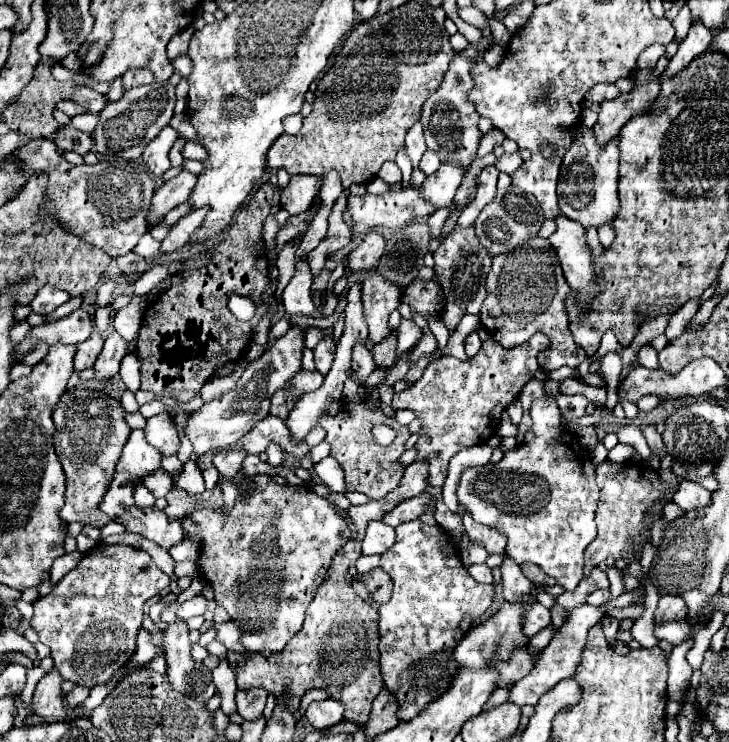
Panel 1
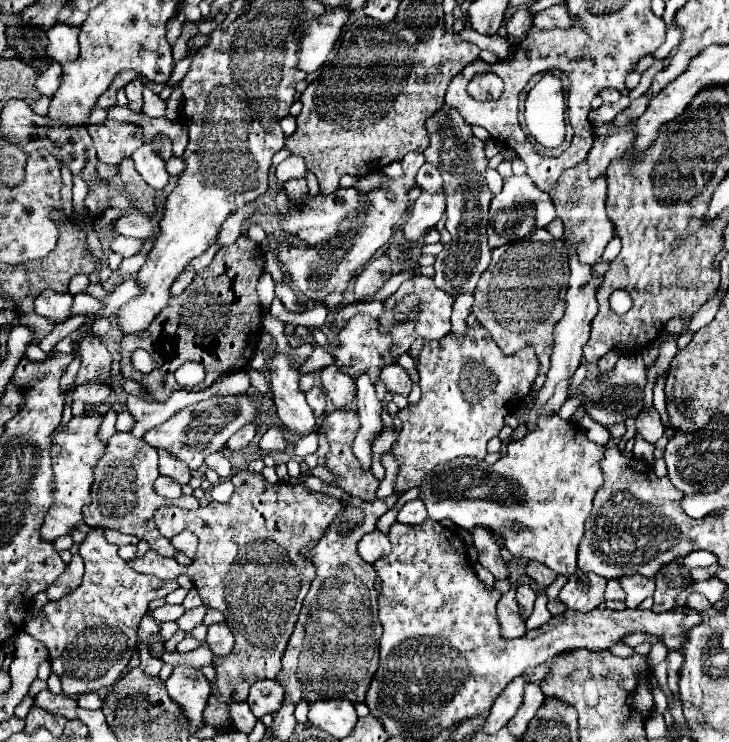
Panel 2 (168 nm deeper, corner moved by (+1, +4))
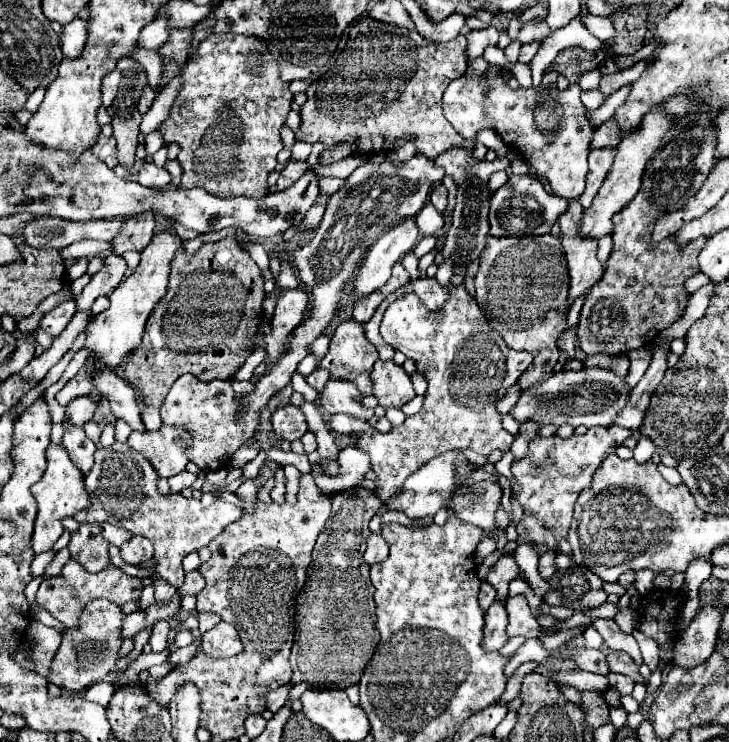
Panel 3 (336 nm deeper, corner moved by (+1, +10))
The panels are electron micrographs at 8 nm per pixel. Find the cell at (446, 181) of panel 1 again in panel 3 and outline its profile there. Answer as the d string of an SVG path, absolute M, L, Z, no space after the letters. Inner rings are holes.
M413 218L400 222L398 226L382 234L382 238L378 238L368 250L366 260L362 262L360 272L354 278L354 300L384 286L390 278L392 266L412 250L412 246L418 242L418 236L420 230Z

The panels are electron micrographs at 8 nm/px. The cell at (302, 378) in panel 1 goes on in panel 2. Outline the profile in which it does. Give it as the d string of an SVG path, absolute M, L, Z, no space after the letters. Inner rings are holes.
M314 386L314 388L306 394L306 400L308 400L308 404L310 404L310 408L312 408L312 412L314 412L316 418L320 418L320 416L326 412L326 394L324 394L322 388Z

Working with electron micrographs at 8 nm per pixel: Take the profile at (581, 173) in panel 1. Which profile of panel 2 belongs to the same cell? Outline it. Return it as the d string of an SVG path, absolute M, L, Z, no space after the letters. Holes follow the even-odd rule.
M582 162L576 168L566 170L556 186L550 190L550 196L554 200L558 218L564 222L564 238L568 242L574 244L576 252L578 252L578 260L582 260L582 264L590 264L594 266L596 262L600 262L600 256L606 248L606 244L614 238L614 226L606 214L606 180L598 178L598 180L590 180L588 178L588 164Z

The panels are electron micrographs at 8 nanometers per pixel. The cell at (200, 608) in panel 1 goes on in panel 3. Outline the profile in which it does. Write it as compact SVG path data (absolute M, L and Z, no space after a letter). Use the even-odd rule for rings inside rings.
M136 610L136 612L128 614L124 618L124 634L126 634L126 638L134 636L140 630L144 630L144 626L146 626L146 610Z

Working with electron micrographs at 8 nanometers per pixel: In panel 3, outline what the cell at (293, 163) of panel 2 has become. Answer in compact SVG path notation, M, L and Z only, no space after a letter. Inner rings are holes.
M297 141L292 148L292 159L295 161L306 161L311 150L312 146L308 143Z

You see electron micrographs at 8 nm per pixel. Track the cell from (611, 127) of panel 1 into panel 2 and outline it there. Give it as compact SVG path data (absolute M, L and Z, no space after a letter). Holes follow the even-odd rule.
M610 122L608 124L596 124L596 128L594 128L596 140L594 140L594 146L586 158L590 180L606 176L608 166L614 160L618 160L626 150L632 148L634 132L630 130L630 126L632 126L632 122L626 128L616 130Z

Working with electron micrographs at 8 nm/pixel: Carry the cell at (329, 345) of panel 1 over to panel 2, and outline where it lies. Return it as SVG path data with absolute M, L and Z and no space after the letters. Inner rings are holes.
M336 364L324 368L320 372L320 378L322 378L322 388L324 388L326 396L334 404L336 410L352 408L352 402L354 402L354 378L340 372L340 368Z

